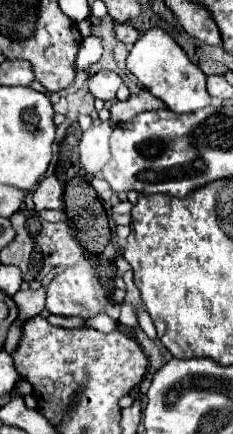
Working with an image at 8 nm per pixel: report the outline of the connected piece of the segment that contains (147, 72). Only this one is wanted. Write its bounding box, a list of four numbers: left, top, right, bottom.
[126,28,210,114]

